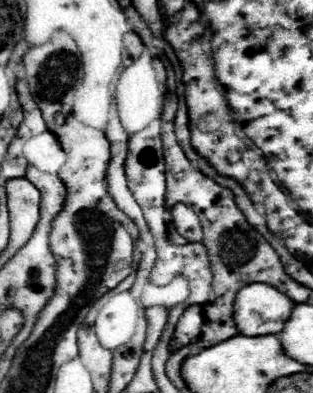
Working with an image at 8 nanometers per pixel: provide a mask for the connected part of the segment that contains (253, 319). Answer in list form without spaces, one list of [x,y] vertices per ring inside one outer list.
[[[247,284],[237,292],[233,318],[241,334],[279,334],[291,316],[295,302],[269,284]]]

